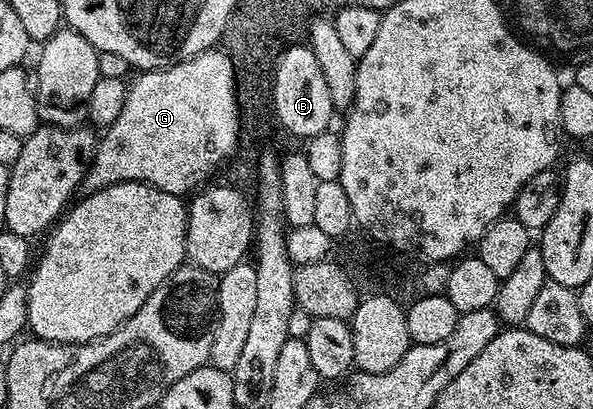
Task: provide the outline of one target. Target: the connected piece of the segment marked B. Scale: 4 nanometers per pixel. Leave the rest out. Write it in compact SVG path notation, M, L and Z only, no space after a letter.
M293 43L288 46L276 58L275 68L272 70L273 77L273 97L271 93L271 113L277 121L290 133L293 137L301 137L300 139L308 139L326 132L330 128L329 125L335 116L335 110L331 103L331 95L327 92L327 82L323 79L323 71L319 67L319 62L315 60L315 55L308 44Z

